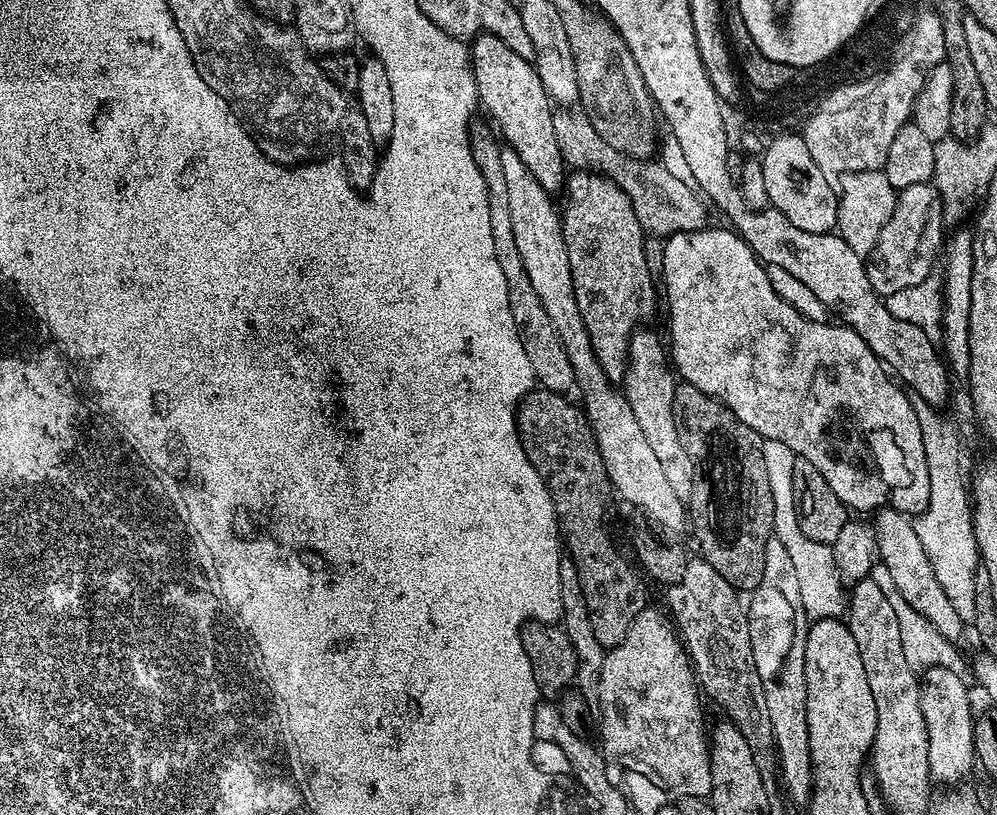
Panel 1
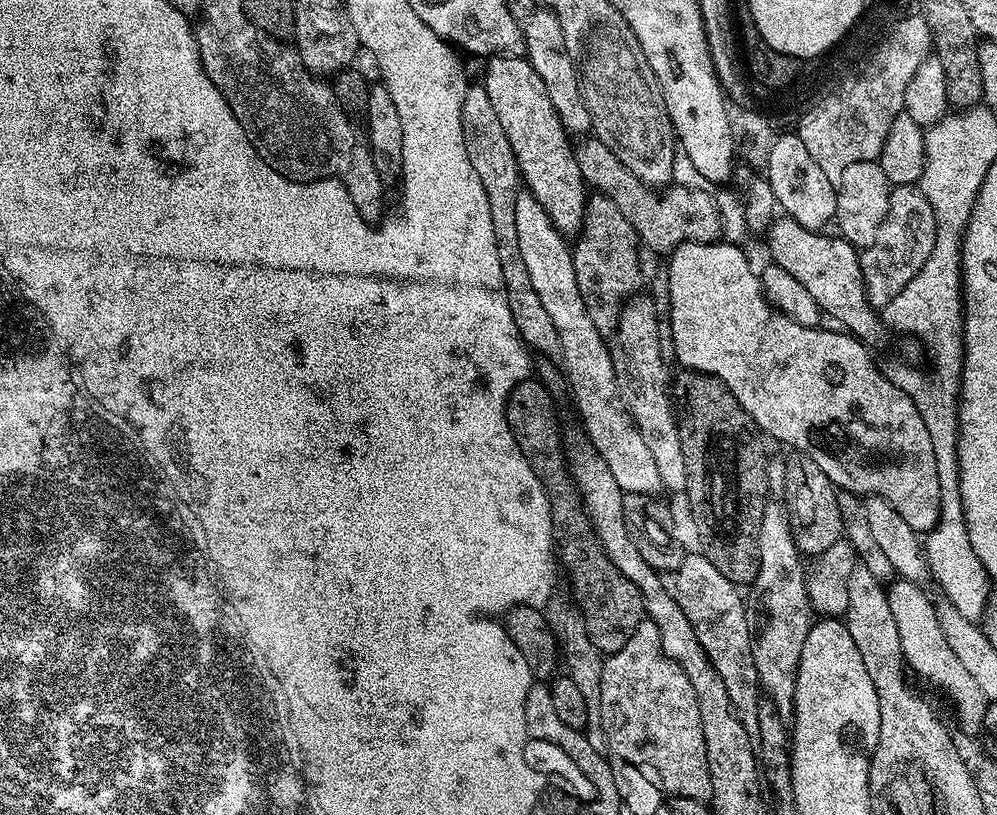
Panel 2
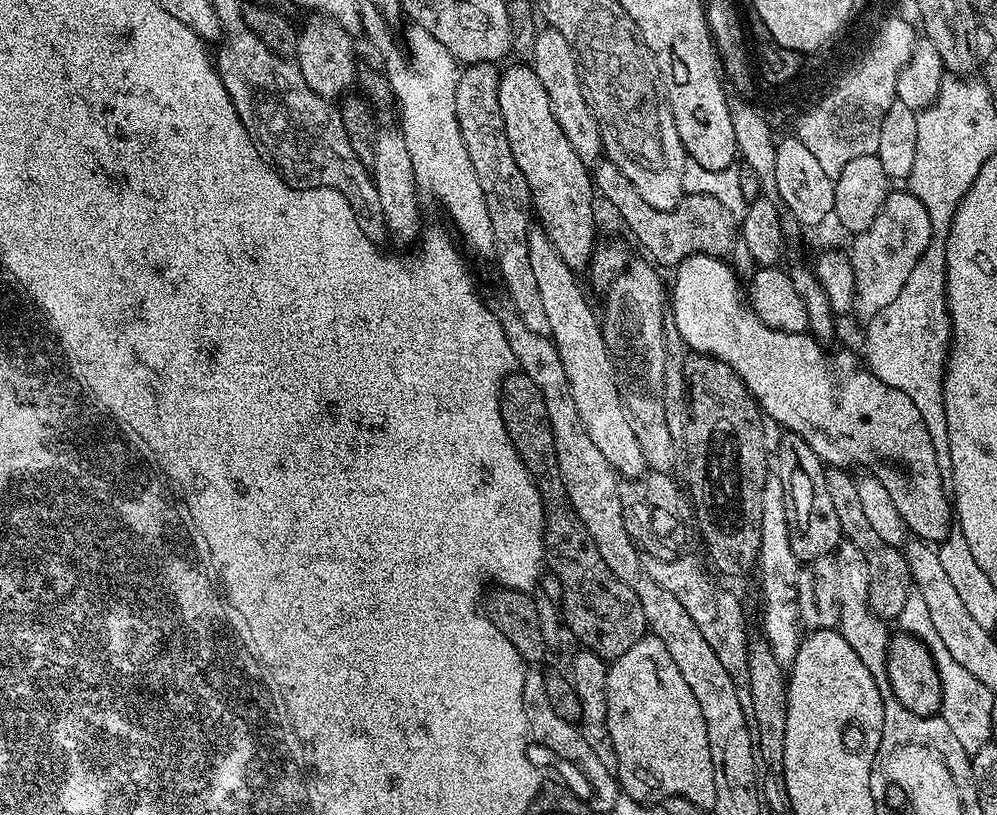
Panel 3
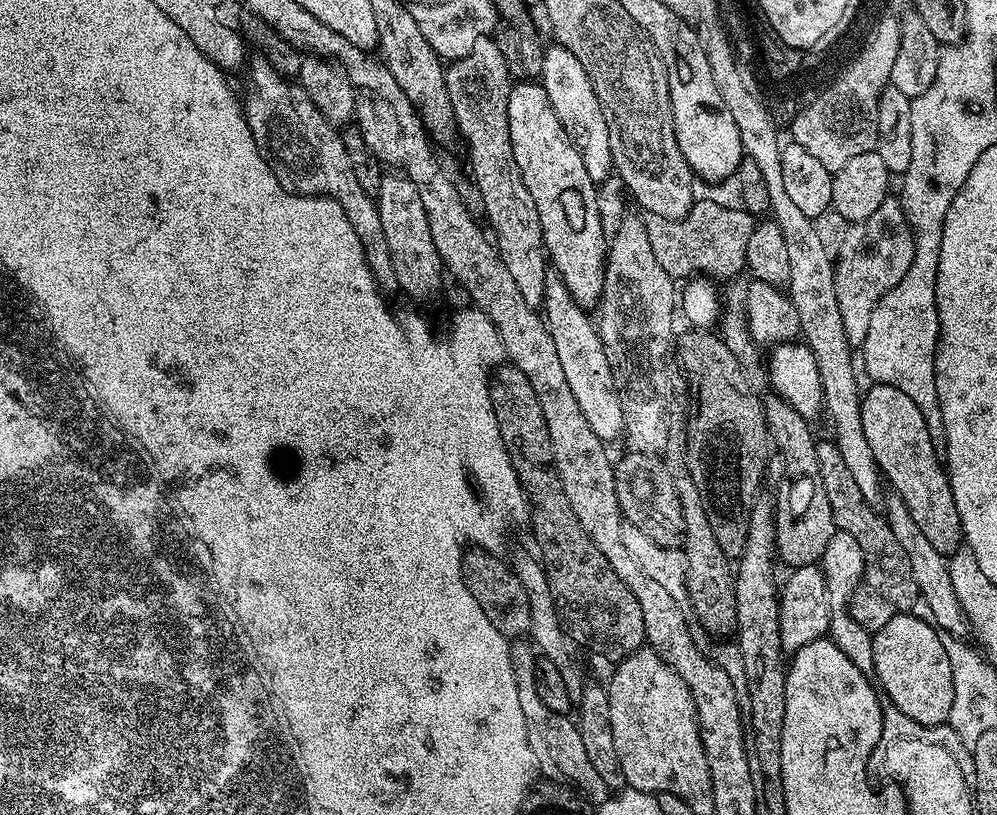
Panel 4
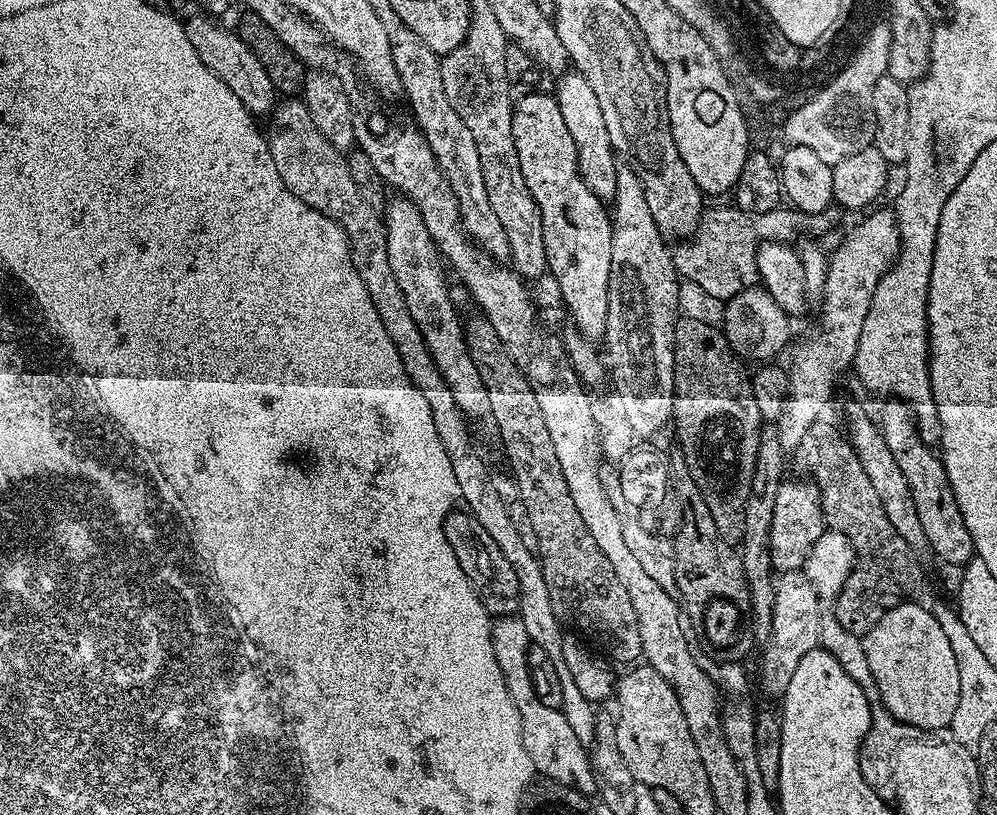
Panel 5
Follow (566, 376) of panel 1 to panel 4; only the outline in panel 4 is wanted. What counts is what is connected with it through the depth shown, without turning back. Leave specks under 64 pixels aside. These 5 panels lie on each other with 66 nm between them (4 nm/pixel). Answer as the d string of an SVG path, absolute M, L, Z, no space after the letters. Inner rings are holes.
M485 38L474 42L474 50L462 58L451 61L444 73L446 90L450 98L450 106L454 110L456 127L459 135L464 135L468 143L468 160L472 163L472 176L476 179L476 188L480 191L480 200L484 203L484 212L488 215L487 227L492 227L496 249L500 251L502 262L506 262L515 285L518 286L522 298L526 298L526 306L539 309L544 303L544 278L546 275L546 253L542 238L542 222L538 218L538 210L534 206L534 198L530 198L530 190L522 182L522 174L518 170L518 162L514 162L514 150L510 146L510 122L506 114L506 102L510 87L510 70L506 66L506 58L502 58L502 50L495 39Z

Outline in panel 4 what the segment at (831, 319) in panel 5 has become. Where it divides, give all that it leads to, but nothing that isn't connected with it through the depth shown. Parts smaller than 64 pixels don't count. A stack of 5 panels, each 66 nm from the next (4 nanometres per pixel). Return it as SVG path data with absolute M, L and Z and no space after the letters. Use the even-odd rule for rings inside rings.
M894 196L884 199L873 214L860 223L848 224L834 258L838 306L851 347L863 347L874 306L902 280L913 261L916 241L903 204Z

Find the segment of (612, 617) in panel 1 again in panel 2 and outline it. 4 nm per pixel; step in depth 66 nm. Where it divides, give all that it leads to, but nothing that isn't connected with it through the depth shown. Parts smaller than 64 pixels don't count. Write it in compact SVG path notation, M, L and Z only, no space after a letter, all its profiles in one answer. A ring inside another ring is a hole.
M526 379L508 396L506 418L518 442L518 450L530 462L530 470L542 482L552 511L552 538L559 567L572 583L575 607L585 619L586 633L599 652L617 652L630 642L634 630L645 619L644 599L638 594L638 586L606 558L606 550L598 542L580 493L568 472L566 444L560 440L560 424L556 421L556 404L545 384Z

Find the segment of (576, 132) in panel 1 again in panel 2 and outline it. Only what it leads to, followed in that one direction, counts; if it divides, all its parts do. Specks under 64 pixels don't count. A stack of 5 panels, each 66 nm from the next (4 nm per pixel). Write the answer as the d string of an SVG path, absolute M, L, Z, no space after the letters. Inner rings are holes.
M595 138L577 143L574 149L578 170L582 170L585 185L599 195L610 198L614 206L622 210L622 218L626 218L626 222L634 226L636 237L645 249L653 248L656 252L668 254L673 248L686 242L714 244L721 239L720 231L724 228L724 220L710 193L703 192L700 188L676 188L677 186L657 190L644 184L634 173L626 170L622 162L618 162L608 145Z

